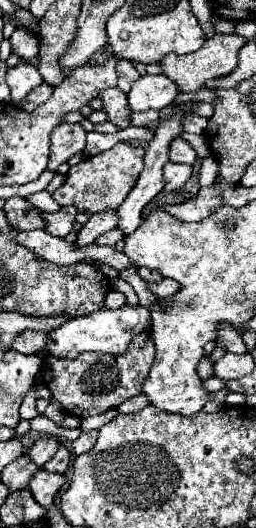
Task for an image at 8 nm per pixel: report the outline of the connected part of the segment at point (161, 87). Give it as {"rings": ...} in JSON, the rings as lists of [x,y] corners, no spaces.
{"rings":[[[141,76],[133,82],[131,92],[127,94],[129,108],[137,110],[161,110],[175,98],[175,84],[167,76]]]}

